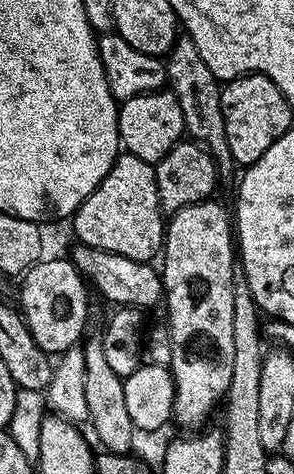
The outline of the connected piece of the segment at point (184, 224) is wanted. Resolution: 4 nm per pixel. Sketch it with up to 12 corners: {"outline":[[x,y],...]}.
{"outline":[[169,216],[172,419],[198,426],[234,376],[232,219]]}

